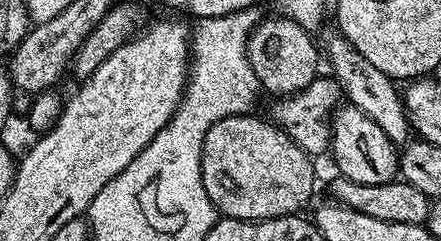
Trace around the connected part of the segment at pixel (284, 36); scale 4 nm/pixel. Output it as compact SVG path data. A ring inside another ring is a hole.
M278 16L279 18L267 18L258 23L255 29L251 31L249 40L247 41L247 59L253 68L253 72L257 72L257 80L260 87L264 91L267 90L271 96L282 96L285 94L296 94L301 92L301 88L309 88L309 84L313 84L313 80L320 77L319 70L319 54L321 58L321 50L315 47L312 31L306 30L301 24L297 24L289 16Z

